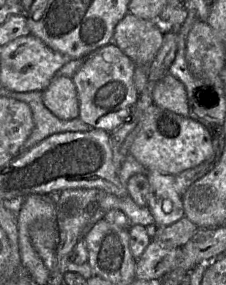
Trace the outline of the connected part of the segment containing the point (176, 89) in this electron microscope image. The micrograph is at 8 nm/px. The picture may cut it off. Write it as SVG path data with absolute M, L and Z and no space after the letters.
M166 73L155 85L153 101L158 107L188 116L188 99L184 84Z

